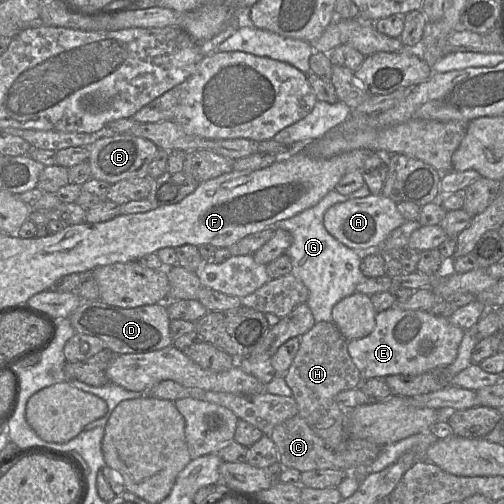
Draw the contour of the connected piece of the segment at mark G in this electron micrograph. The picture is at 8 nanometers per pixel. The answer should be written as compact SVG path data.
M366 184L347 195L340 194L334 189L328 192L315 206L268 227L274 231L283 229L291 234L292 244L286 252L291 259L290 274L307 287L309 295L305 304L309 307L316 323L332 322L331 312L335 304L355 293L357 285L367 279L360 270L362 255L339 242L326 230L323 224L324 214L335 204L363 198L370 194Z

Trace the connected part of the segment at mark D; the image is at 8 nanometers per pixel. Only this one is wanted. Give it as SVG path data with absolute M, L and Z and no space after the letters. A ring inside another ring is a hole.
M93 271L80 273L80 284L73 293L82 300L82 304L69 316L75 331L101 339L104 347L115 354L144 353L172 345L166 303L135 308L109 305L99 299L99 286L93 277Z

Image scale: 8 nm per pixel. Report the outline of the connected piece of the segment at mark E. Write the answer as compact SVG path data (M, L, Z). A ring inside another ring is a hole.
M394 305L376 314L373 331L364 338L349 340L347 348L362 380L385 378L389 375L418 375L430 369L449 366L457 356L464 330L454 325L448 318L435 316L424 310L402 310Z

